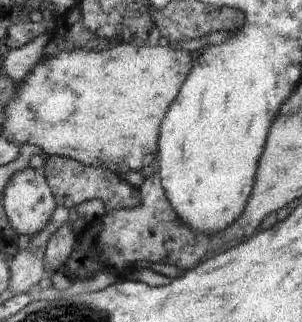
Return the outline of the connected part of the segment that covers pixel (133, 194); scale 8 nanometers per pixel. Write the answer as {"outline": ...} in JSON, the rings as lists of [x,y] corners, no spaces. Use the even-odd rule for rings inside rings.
{"outline":[[[50,155],[41,169],[56,202],[64,208],[78,206],[88,200],[100,200],[104,203],[106,212],[140,206],[140,194],[136,187],[120,178],[120,175],[110,172],[107,168],[85,165],[80,161],[62,155]]]}

